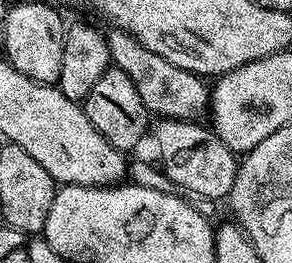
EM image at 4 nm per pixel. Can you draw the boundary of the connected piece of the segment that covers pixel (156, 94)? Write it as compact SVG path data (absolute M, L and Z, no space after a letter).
M113 28L111 32L107 34L111 64L130 75L130 80L134 82L134 87L138 87L138 95L142 95L142 103L148 108L149 114L160 119L169 117L179 121L199 122L200 116L209 112L210 85L199 73L191 73L170 63L170 59L162 59L162 55L150 51L150 47L122 29Z

